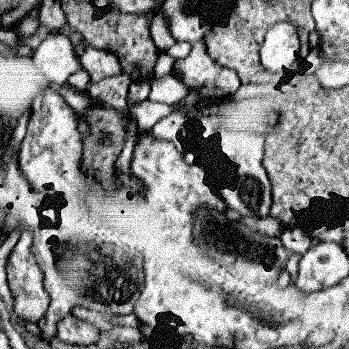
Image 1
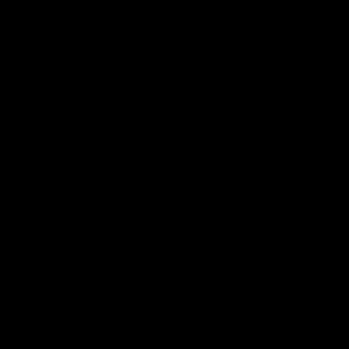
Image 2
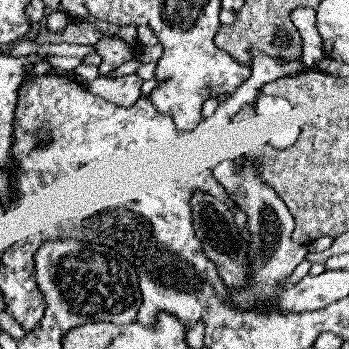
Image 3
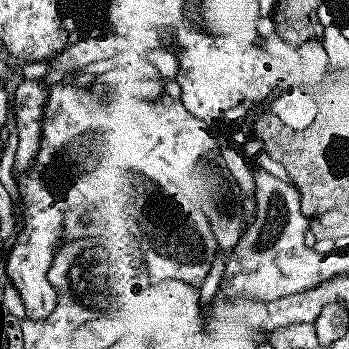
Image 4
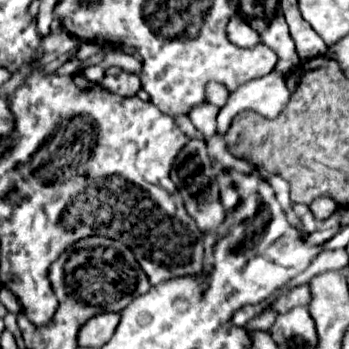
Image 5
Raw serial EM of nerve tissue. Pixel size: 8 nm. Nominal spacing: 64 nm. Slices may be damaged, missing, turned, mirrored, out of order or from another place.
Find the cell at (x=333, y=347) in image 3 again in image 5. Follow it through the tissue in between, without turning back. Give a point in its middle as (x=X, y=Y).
(x=332, y=308)

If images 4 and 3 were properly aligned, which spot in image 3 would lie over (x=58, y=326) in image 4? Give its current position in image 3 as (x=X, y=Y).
(x=51, y=336)

